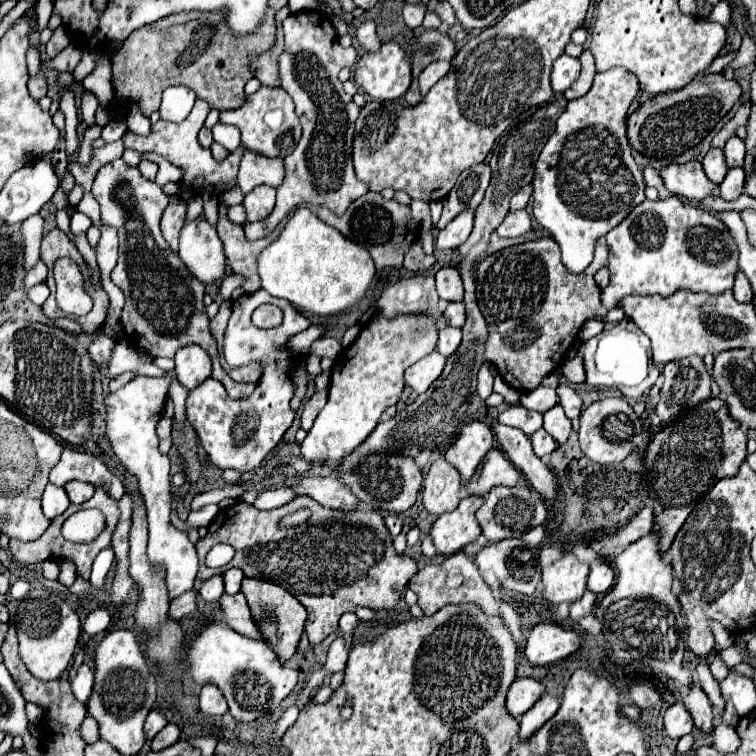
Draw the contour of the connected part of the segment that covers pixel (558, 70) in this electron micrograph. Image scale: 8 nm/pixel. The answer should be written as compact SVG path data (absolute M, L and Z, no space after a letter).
M561 55L555 65L553 65L553 73L551 73L551 85L555 93L565 93L577 79L581 73L581 65L575 57L569 55Z

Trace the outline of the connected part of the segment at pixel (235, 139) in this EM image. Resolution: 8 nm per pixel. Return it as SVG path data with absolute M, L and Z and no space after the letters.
M217 123L211 131L213 131L213 139L219 145L223 145L225 149L229 149L229 151L235 151L239 147L239 143L241 143L241 131L237 127Z

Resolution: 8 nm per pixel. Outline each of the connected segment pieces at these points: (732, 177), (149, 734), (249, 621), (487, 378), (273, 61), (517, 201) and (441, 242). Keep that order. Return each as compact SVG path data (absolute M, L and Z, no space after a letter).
M741 167L729 169L727 177L719 185L721 187L721 199L725 199L725 201L739 199L743 193L743 185L745 185L745 171Z
M153 709L153 711L147 715L147 719L145 719L145 737L151 741L165 725L167 725L165 717L163 717L159 711Z
M223 593L219 603L221 603L221 609L223 609L223 619L229 623L231 629L235 629L237 633L241 633L249 639L265 641L263 633L257 629L257 623L253 621L251 609L249 609L243 593L237 593L237 595Z
M483 365L479 369L479 385L477 385L477 393L479 397L485 401L491 393L493 393L493 375L489 373L489 369Z
M283 7L277 13L277 41L271 49L271 53L265 53L263 57L259 57L259 61L255 61L255 77L267 85L267 87L281 87L281 79L279 79L279 55L283 53L283 19L289 17L289 7Z
M527 185L527 187L519 189L519 191L511 197L511 211L525 209L525 207L527 207L527 201L529 201L529 197L531 197L531 191L533 191L533 187L531 187L531 185Z
M469 209L467 213L461 213L445 229L439 231L435 249L437 251L451 251L451 249L459 247L461 243L467 241L469 233L471 233L471 227L473 227L473 211Z

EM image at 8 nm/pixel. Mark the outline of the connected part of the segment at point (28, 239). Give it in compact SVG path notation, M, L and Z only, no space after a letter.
M39 215L25 219L21 223L21 235L23 235L23 249L25 249L23 269L31 271L39 261L39 243L43 237L43 219Z

